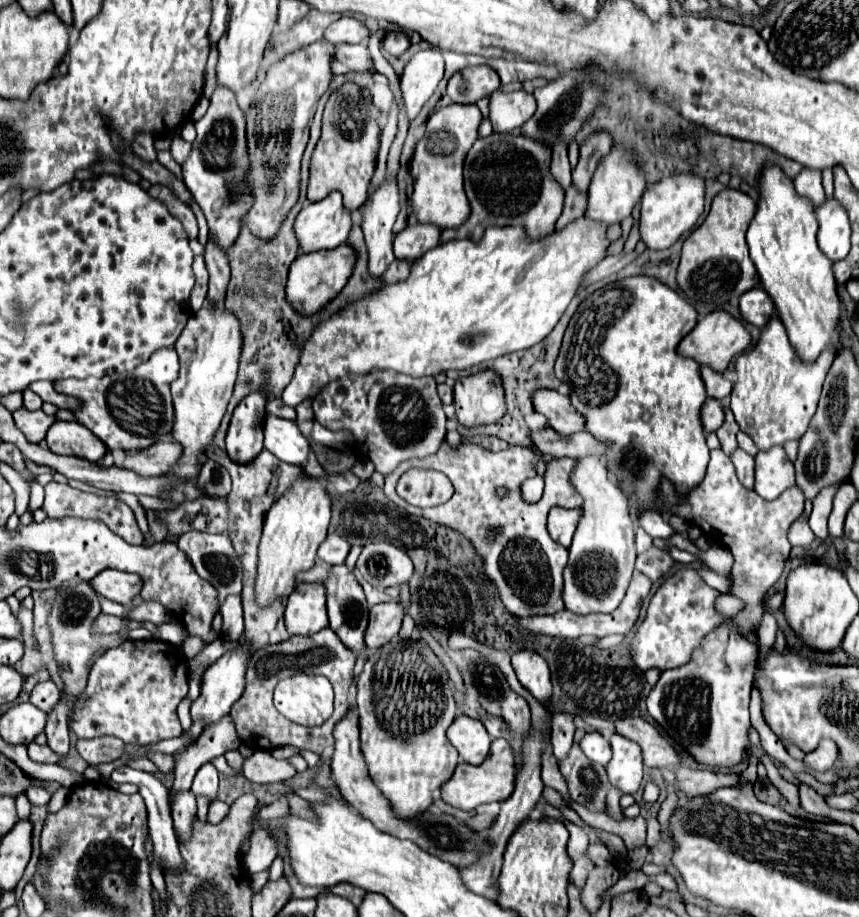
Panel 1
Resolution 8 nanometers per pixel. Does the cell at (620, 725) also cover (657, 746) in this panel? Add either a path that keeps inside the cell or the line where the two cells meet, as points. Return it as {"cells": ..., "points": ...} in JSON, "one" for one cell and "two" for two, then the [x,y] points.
{"cells":"one","points":[[640,733]]}

